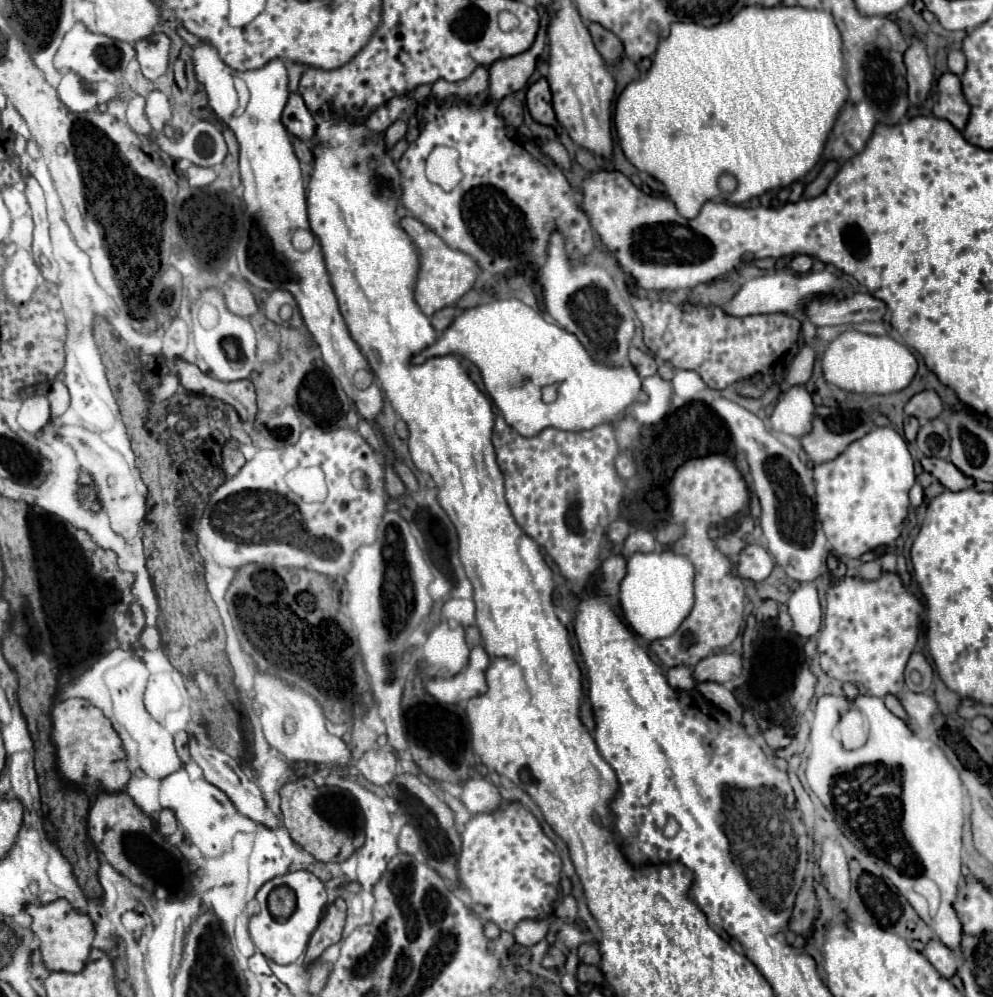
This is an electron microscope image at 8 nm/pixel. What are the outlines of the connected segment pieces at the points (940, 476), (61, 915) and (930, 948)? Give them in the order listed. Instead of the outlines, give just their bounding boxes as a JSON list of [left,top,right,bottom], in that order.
[[921,458,975,492],[25,900,95,972],[925,940,959,980]]

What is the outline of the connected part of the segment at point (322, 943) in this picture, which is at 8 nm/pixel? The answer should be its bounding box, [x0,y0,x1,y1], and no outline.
[305,898,345,964]

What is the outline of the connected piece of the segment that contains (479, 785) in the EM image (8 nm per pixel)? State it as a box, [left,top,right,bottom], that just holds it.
[459,778,503,814]

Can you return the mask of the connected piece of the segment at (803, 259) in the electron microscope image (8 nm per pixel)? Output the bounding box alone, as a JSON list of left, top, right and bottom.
[790,255,813,272]

